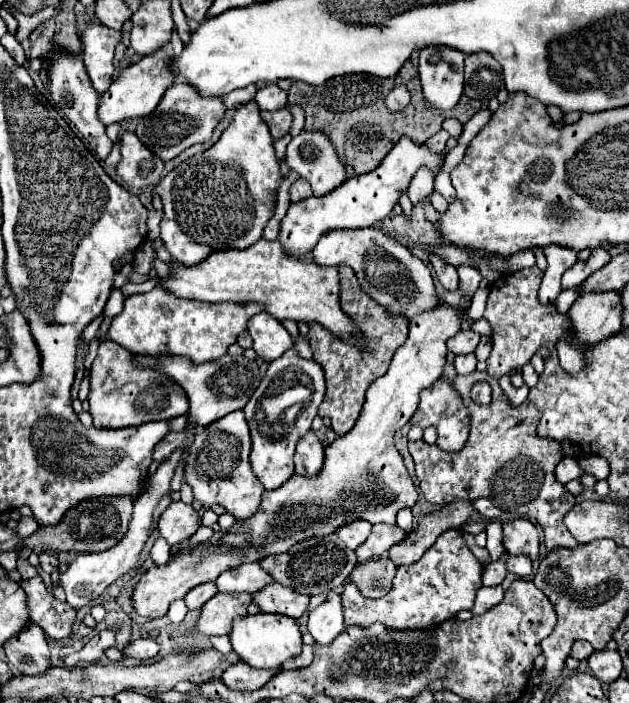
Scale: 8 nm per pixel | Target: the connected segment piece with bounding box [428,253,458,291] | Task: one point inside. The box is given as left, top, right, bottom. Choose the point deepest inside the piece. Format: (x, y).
(446, 273)

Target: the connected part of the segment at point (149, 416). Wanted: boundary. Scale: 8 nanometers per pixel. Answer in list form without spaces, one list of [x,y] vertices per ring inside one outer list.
[[[102,341],[90,367],[90,415],[98,429],[136,427],[148,421],[168,421],[188,413],[188,399],[182,389],[158,371],[142,371],[132,365],[132,355],[114,341]]]

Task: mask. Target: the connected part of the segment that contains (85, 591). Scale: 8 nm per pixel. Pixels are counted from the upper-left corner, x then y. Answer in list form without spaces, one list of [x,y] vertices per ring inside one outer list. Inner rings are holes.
[[[184,449],[174,451],[174,453],[158,467],[158,471],[150,477],[146,491],[134,501],[134,515],[132,515],[132,521],[130,521],[130,529],[128,529],[126,537],[124,537],[116,547],[112,547],[110,551],[102,551],[102,553],[88,553],[88,555],[84,553],[84,555],[78,555],[78,557],[70,563],[68,571],[60,575],[60,583],[62,583],[62,589],[64,589],[64,593],[66,593],[66,601],[68,601],[74,609],[88,605],[94,597],[102,595],[104,589],[106,589],[112,581],[116,581],[120,575],[124,575],[126,571],[130,571],[130,569],[136,565],[136,561],[138,561],[138,557],[140,557],[140,551],[142,551],[142,547],[144,547],[144,543],[146,543],[146,539],[148,539],[148,529],[150,529],[150,525],[152,525],[152,511],[154,511],[156,503],[160,501],[160,497],[168,491],[170,479],[172,479],[172,475],[174,475],[174,469],[176,469],[178,461],[182,459],[182,455],[184,455]]]

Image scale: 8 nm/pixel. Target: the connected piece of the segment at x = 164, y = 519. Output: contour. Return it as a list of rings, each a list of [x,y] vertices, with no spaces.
[[[182,501],[170,503],[170,507],[162,513],[158,521],[160,535],[170,543],[178,545],[186,539],[190,539],[202,525],[200,515],[192,509],[192,505],[186,505]]]

